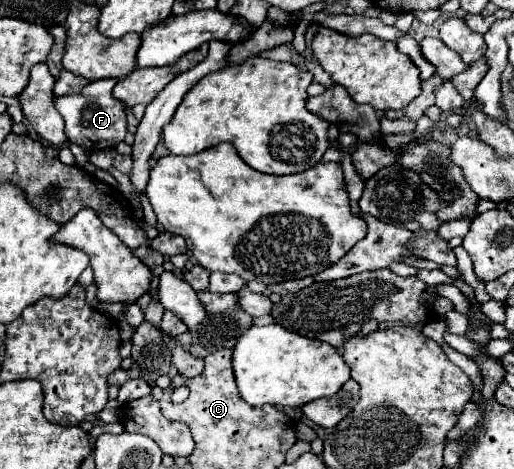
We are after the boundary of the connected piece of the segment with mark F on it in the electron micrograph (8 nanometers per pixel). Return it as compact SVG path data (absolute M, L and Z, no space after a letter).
M96 80L90 82L80 94L56 96L56 108L66 122L68 142L82 146L86 152L102 152L116 148L126 136L126 112L124 102L112 98L112 88L116 80Z

